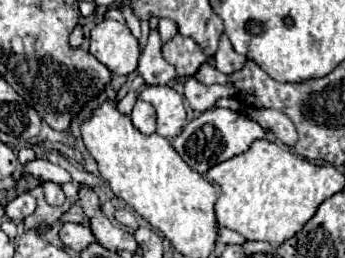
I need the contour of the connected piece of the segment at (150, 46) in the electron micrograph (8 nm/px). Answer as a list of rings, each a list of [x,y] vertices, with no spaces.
[[[157,31],[149,33],[149,41],[141,51],[139,73],[145,77],[147,85],[169,85],[175,79],[175,67],[161,55],[161,39]]]

